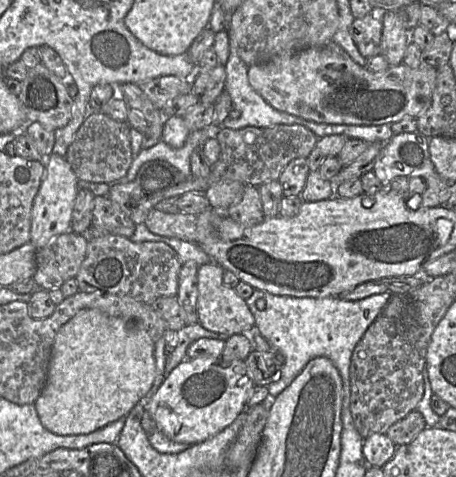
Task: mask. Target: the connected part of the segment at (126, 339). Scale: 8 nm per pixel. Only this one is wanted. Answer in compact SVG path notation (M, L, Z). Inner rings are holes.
M83 309L57 332L52 346L45 387L34 402L42 426L57 435L94 432L121 417L151 390L156 377L155 342L134 321L114 317L99 309Z

